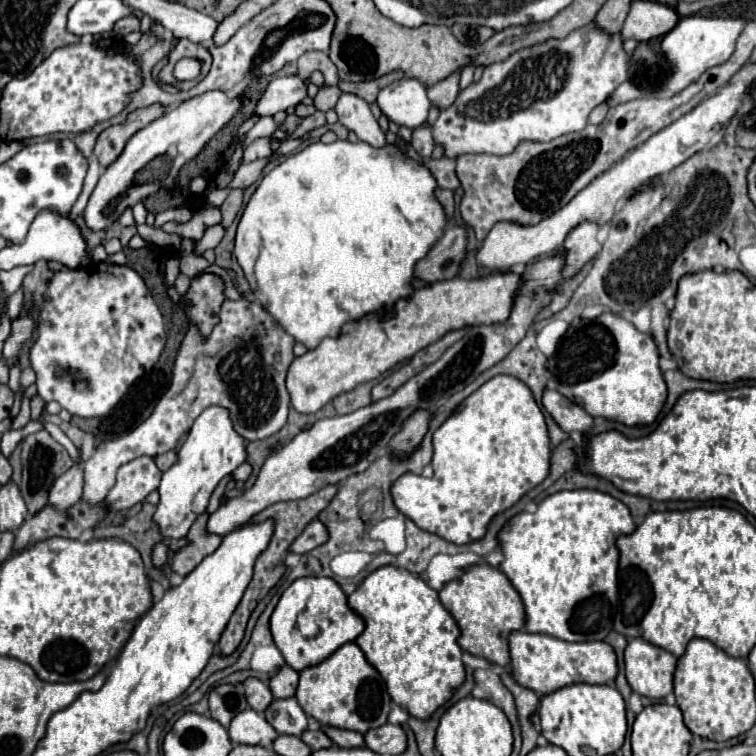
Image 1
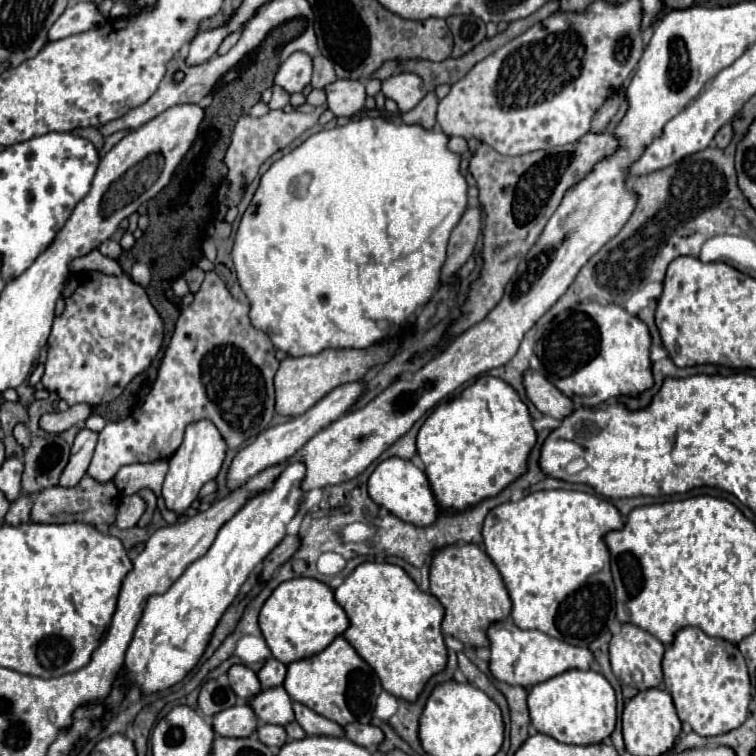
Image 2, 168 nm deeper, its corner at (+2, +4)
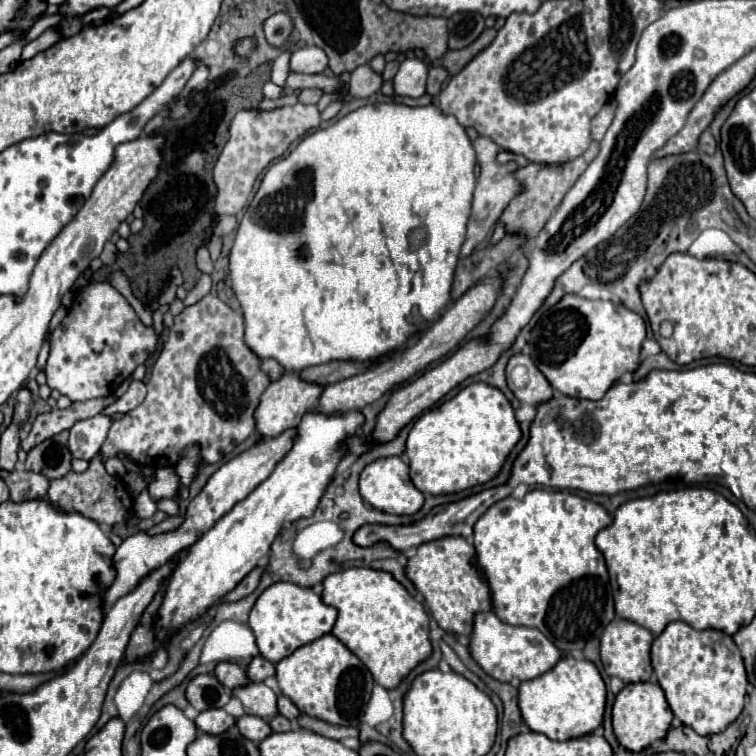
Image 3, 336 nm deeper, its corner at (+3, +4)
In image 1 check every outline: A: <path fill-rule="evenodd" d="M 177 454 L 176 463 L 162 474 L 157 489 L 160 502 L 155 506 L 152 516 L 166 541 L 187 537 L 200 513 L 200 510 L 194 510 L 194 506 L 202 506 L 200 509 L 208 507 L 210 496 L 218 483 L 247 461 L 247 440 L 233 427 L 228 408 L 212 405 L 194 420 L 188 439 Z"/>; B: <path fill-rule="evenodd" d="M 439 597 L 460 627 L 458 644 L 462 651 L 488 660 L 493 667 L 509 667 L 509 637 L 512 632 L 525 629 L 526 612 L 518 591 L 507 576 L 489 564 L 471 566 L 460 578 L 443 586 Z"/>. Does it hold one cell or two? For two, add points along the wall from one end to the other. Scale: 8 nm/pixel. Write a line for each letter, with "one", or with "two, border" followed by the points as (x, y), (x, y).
A: one
B: one

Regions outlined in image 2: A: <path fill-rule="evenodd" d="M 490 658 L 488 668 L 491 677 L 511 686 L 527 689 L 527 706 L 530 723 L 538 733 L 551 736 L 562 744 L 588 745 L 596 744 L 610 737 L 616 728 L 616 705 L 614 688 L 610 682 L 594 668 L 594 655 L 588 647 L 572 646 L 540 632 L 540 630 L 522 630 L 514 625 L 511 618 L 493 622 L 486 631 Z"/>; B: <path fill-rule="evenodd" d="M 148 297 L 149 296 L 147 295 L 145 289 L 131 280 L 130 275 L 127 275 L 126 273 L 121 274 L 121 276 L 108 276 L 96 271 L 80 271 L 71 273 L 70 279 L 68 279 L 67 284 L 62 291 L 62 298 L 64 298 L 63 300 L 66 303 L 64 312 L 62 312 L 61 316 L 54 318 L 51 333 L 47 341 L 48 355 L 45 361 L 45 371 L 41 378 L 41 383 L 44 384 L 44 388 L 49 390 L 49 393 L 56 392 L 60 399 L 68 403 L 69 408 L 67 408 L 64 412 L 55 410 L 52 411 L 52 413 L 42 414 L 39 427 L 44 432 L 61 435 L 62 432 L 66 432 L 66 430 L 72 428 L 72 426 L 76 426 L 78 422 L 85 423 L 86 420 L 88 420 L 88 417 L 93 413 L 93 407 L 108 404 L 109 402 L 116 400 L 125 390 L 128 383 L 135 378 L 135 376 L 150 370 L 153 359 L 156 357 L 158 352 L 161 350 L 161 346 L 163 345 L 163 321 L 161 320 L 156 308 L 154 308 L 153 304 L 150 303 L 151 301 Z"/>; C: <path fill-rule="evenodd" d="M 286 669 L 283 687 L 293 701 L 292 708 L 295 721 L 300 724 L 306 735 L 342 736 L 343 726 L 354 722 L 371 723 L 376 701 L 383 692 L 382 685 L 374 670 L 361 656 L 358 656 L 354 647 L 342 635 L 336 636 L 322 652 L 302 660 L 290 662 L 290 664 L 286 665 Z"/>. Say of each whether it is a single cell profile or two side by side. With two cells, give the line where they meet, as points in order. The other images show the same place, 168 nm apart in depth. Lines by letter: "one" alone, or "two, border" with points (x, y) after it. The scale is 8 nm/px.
A: two, border (593, 667), (566, 669), (535, 683), (528, 690)
B: two, border (68, 406), (81, 402), (89, 403), (93, 406)
C: two, border (293, 702), (303, 703), (317, 713), (332, 719), (342, 727)

